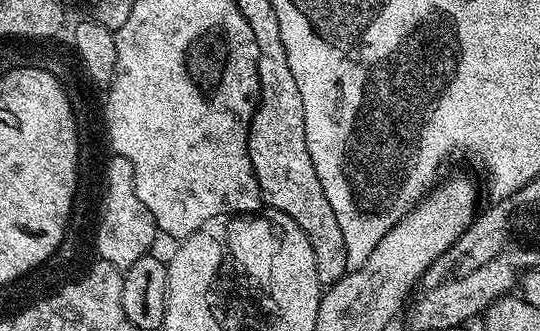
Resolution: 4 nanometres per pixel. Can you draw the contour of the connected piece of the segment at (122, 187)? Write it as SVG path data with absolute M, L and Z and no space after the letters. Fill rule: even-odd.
M113 155L105 164L107 200L104 204L104 221L101 223L101 233L98 236L100 260L111 263L115 268L124 271L135 263L135 259L150 256L153 244L159 238L159 230L151 211L143 207L139 195L135 195L135 171L133 164L127 159Z

